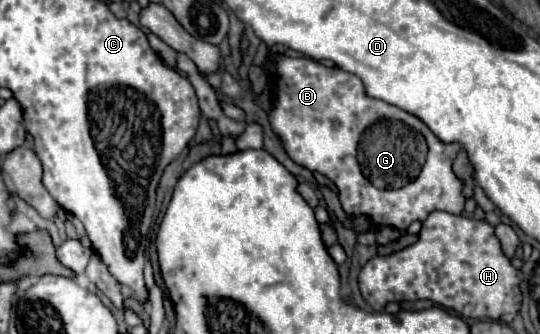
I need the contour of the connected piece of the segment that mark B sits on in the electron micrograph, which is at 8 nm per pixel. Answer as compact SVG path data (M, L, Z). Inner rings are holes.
M278 54L274 58L276 72L276 104L268 114L272 132L282 142L286 154L300 166L312 172L328 176L340 190L342 208L356 216L366 214L376 226L392 226L406 230L414 220L424 222L434 210L444 210L450 214L462 214L464 196L462 182L452 172L452 160L460 152L460 144L440 142L430 128L416 116L390 106L382 100L368 98L362 92L362 80L342 68L326 68L310 58L288 58ZM338 84L358 84L358 86L338 86ZM374 108L374 110L372 110ZM376 118L402 120L414 130L422 132L428 142L428 158L420 176L400 190L378 190L360 172L356 150L360 134Z

